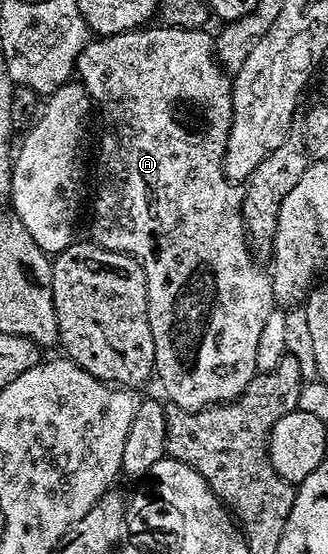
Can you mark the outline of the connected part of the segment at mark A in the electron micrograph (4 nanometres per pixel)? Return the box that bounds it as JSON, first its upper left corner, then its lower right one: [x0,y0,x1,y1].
[76,25,276,411]

